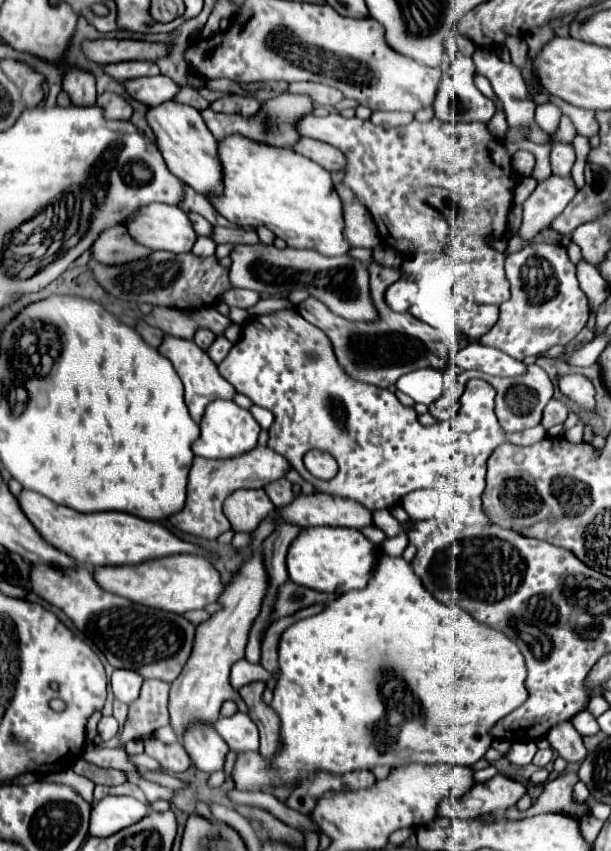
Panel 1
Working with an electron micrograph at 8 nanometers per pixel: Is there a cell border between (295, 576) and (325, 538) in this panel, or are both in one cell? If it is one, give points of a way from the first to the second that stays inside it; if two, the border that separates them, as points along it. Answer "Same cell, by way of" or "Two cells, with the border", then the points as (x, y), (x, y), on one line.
Same cell, by way of (302, 576), (307, 553)

